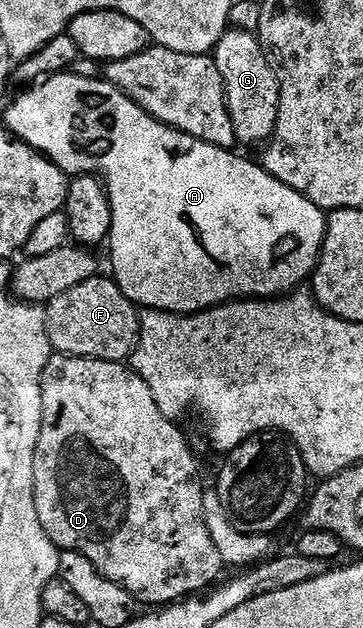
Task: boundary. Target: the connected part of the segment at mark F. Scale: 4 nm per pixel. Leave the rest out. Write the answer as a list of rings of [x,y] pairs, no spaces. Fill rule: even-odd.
[[[100,274],[89,278],[89,282],[81,282],[81,286],[73,286],[73,290],[65,290],[65,294],[47,303],[45,309],[49,342],[60,356],[89,356],[93,360],[123,362],[139,346],[140,309],[129,298],[125,298],[110,275]]]

